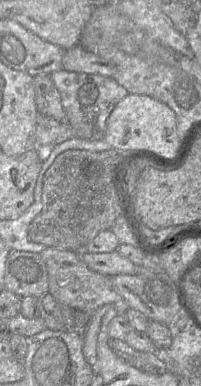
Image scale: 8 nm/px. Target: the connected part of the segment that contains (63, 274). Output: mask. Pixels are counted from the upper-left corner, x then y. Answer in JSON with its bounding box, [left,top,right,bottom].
[40,247,129,315]

